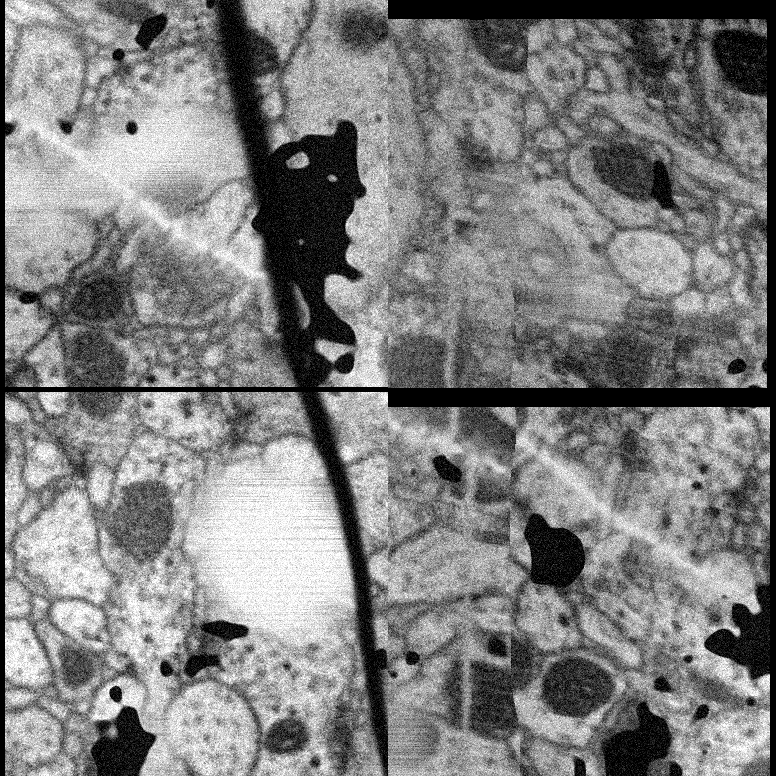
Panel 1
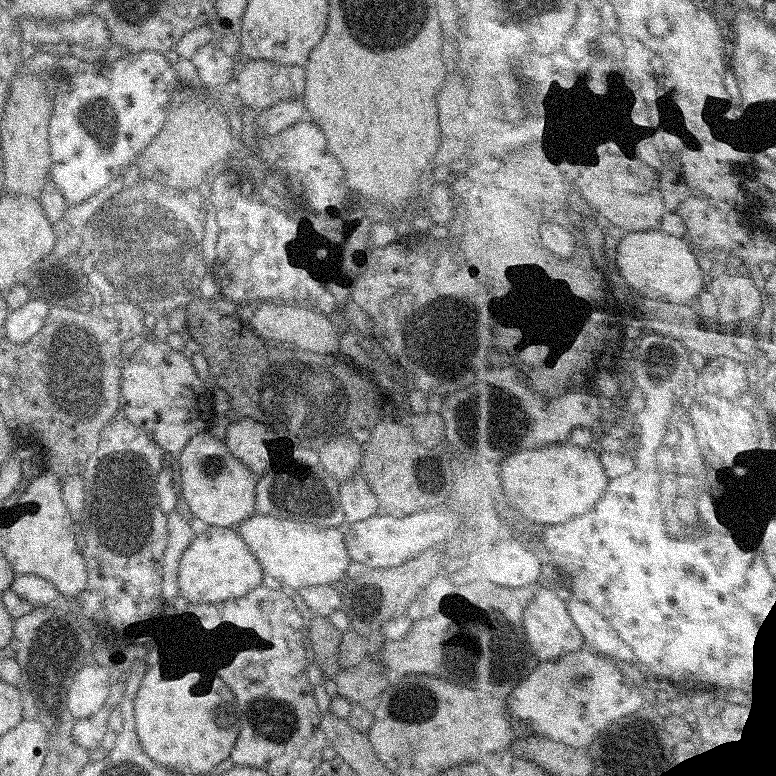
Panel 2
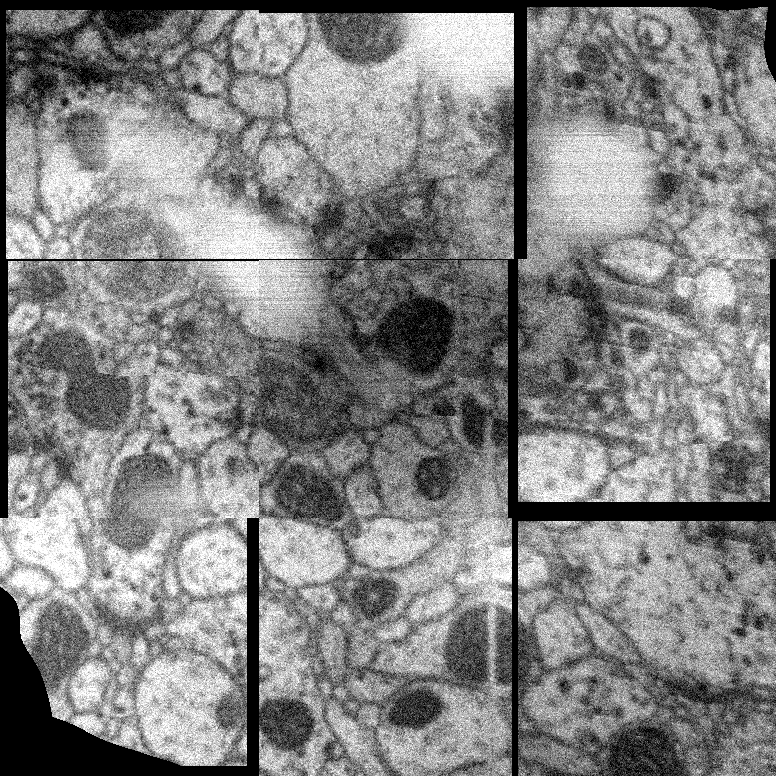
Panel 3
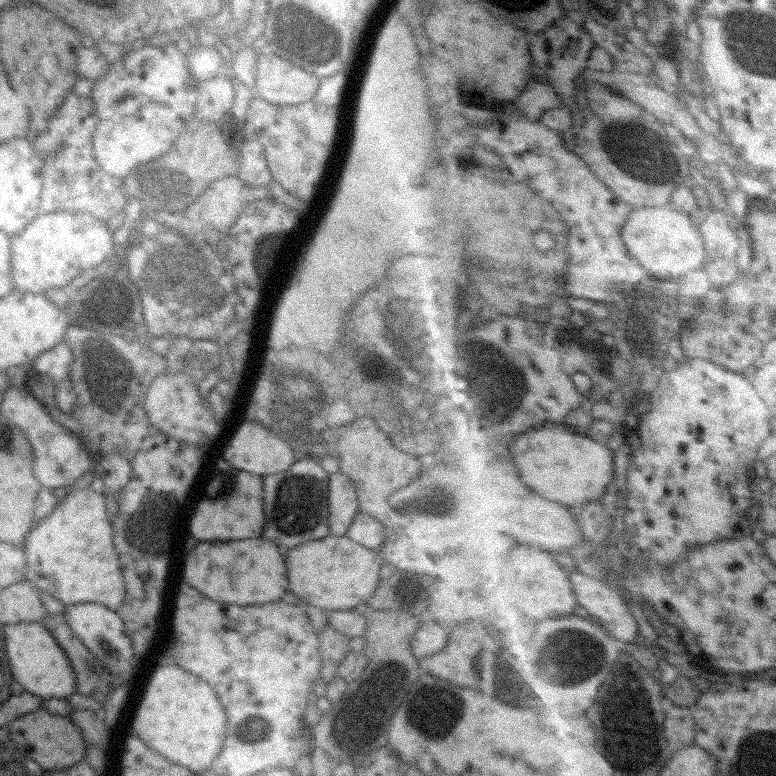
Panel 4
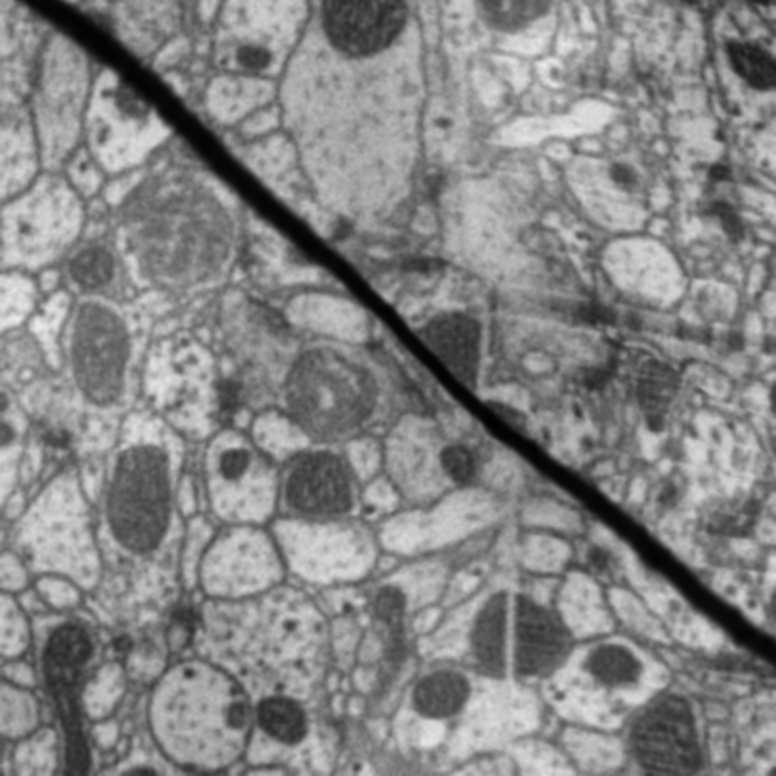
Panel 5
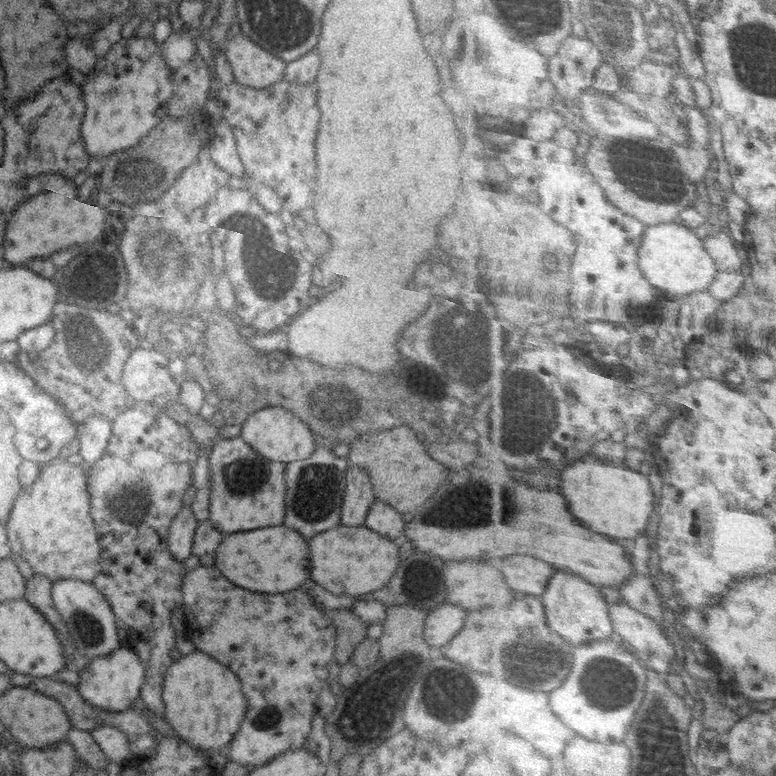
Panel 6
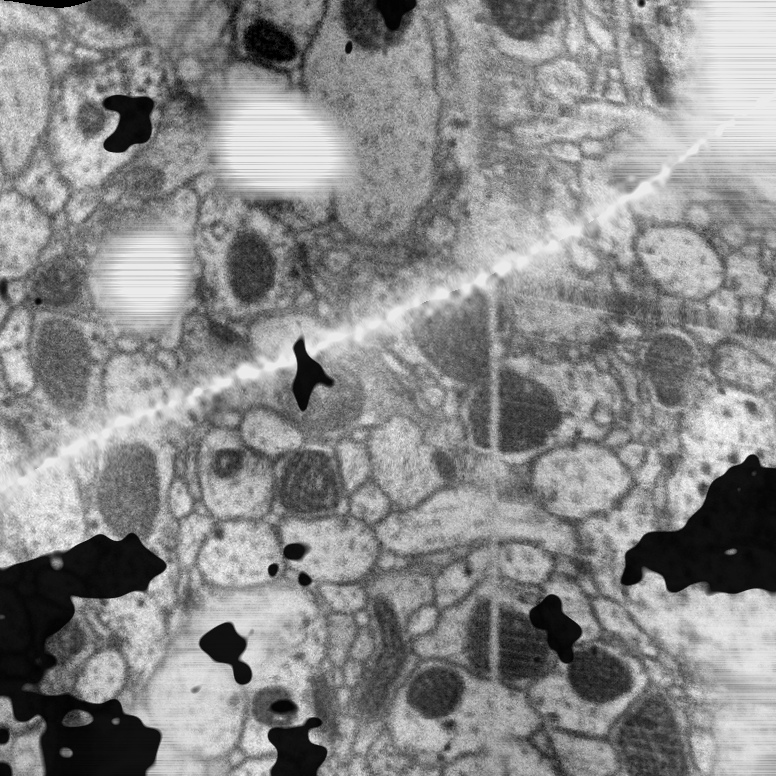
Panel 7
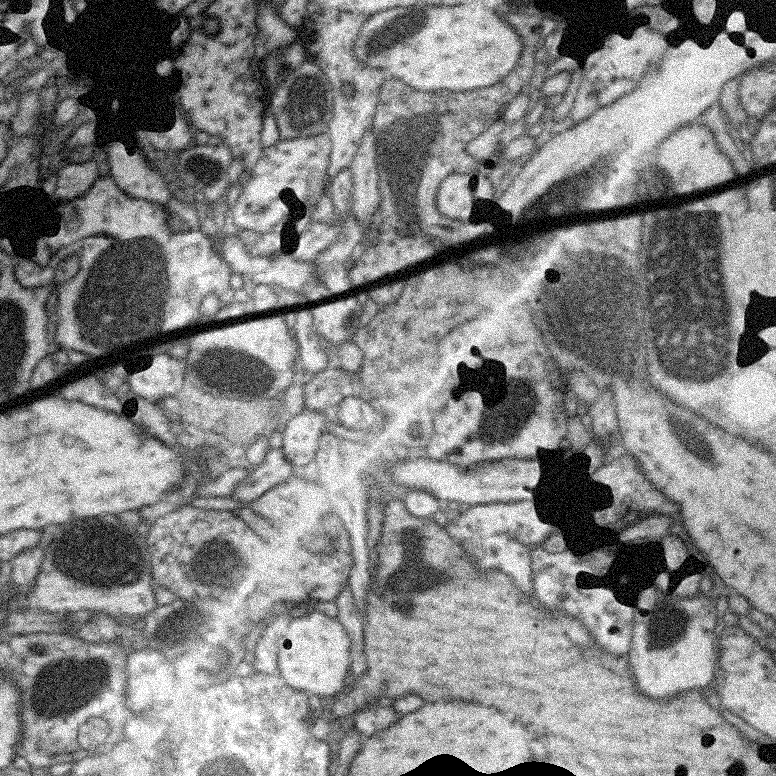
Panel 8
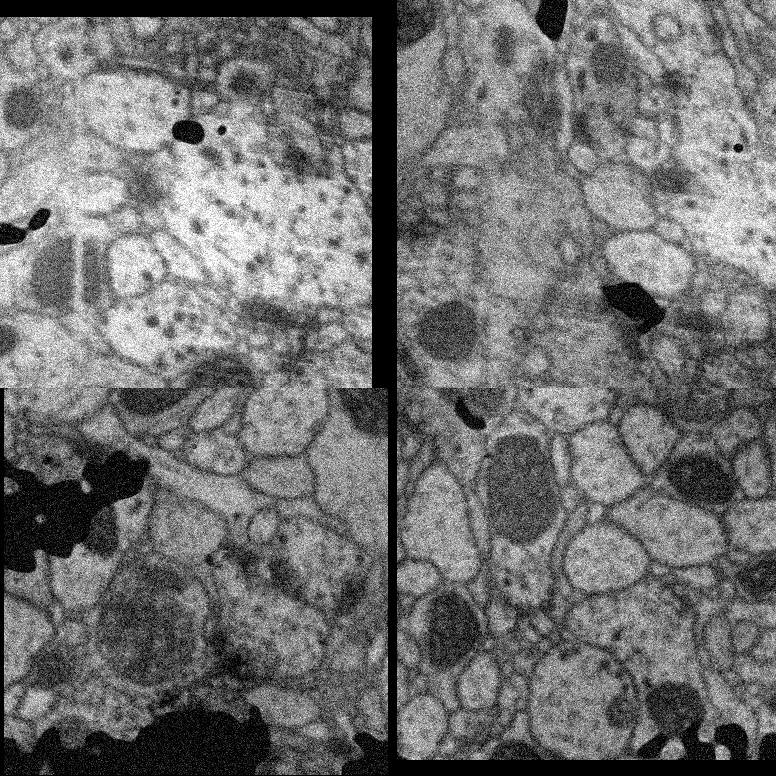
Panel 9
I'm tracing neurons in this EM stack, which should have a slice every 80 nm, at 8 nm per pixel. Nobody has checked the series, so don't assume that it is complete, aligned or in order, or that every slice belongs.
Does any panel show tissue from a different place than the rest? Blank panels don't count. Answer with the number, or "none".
8

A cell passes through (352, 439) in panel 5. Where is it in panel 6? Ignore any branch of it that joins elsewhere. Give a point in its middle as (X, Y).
(359, 495)

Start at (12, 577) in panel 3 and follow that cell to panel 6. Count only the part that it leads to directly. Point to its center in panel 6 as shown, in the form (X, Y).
(89, 621)

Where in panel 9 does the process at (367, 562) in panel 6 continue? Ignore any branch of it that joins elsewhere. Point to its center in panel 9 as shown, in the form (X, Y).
(678, 535)

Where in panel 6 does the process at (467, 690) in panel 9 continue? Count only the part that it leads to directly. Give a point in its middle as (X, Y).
(112, 683)

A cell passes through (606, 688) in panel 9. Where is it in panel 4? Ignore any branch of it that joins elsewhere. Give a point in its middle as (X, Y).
(174, 712)

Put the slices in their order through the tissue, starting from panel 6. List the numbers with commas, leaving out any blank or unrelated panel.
6, 4, 1, 7, 5, 2, 3, 9

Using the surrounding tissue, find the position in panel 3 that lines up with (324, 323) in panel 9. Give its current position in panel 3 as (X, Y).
(744, 698)

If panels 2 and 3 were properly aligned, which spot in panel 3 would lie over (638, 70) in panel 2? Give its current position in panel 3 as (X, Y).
(632, 75)

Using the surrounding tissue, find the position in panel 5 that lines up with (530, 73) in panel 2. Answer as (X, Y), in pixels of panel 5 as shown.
(511, 75)

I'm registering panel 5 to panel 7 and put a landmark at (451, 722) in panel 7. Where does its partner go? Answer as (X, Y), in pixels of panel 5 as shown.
(463, 721)

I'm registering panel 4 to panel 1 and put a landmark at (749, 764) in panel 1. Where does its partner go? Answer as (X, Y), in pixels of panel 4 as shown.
(740, 737)

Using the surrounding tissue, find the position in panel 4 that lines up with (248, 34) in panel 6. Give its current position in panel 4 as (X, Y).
(278, 48)

